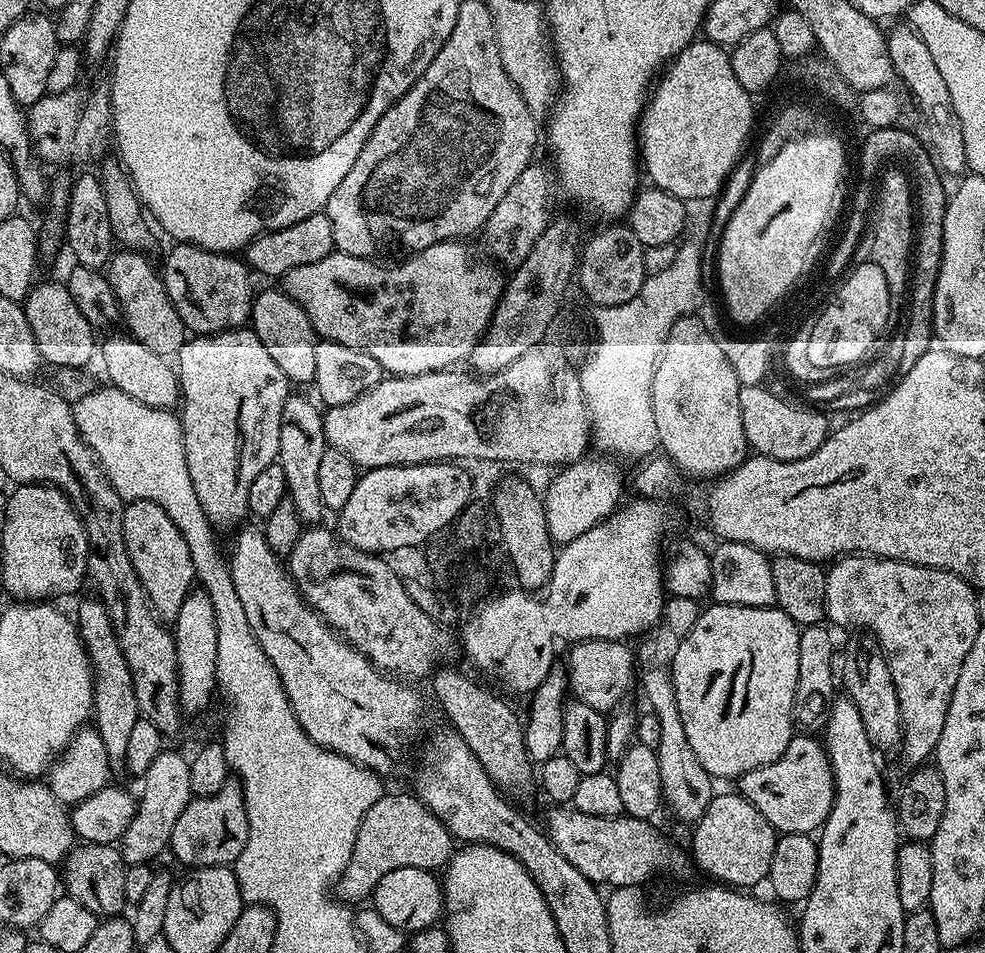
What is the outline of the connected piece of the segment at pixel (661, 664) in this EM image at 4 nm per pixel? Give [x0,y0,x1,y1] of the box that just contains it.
[638,640,714,826]

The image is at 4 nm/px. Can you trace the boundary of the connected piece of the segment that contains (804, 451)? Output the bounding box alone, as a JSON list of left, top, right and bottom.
[738,385,830,460]

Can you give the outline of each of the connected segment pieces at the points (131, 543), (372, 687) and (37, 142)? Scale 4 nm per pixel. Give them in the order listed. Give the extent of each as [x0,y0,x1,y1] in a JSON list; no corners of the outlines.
[[122,500,196,622],[228,527,424,774],[27,87,114,166]]

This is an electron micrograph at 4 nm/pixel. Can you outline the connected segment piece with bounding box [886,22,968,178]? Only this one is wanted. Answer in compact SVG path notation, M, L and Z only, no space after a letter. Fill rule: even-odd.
M901 22L897 28L888 28L886 32L888 53L892 63L892 71L898 80L908 87L924 119L923 139L936 169L945 177L960 178L965 175L968 163L966 162L966 140L962 138L962 124L954 110L954 102L950 98L950 89L947 88L926 42L922 42L920 35L907 23Z

